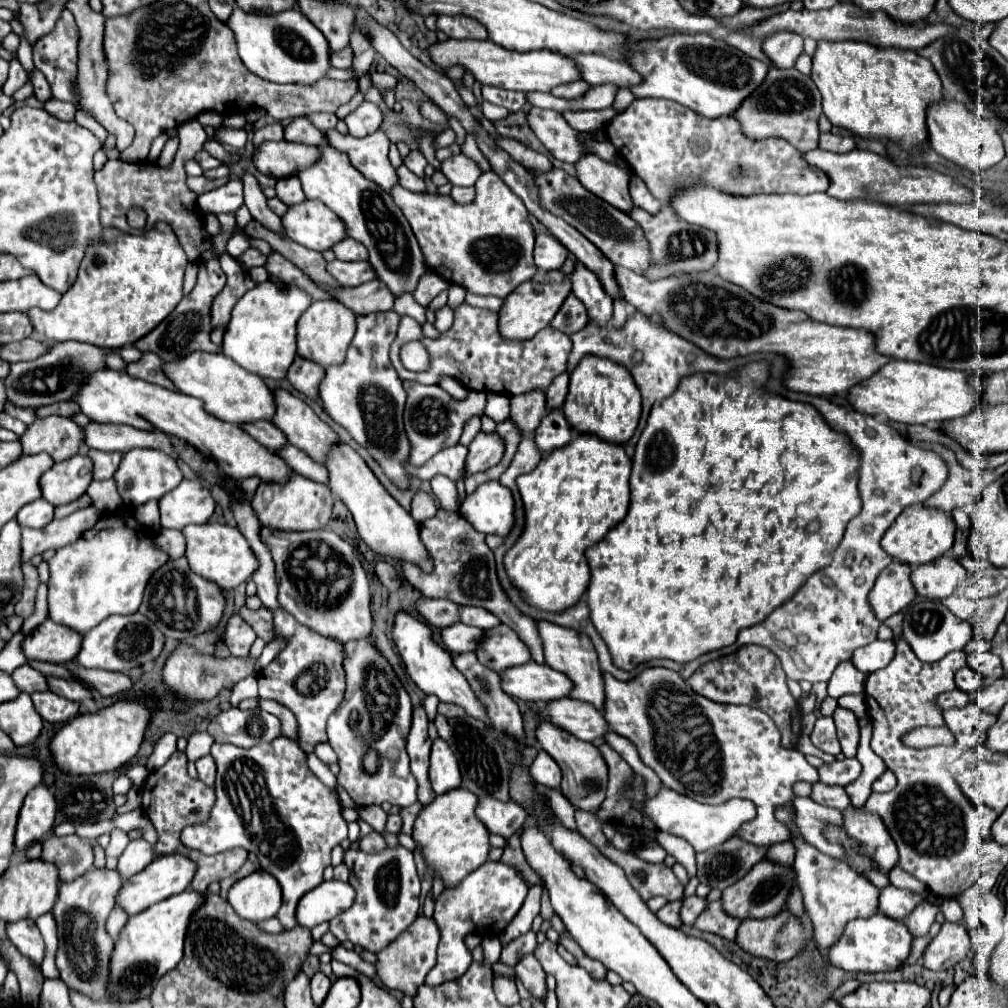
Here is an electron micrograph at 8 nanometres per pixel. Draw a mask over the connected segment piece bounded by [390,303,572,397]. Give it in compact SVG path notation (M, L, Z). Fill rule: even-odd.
M462 303L454 309L454 323L446 333L440 333L436 339L422 337L422 327L412 317L402 317L398 335L390 349L390 359L396 373L402 381L416 381L424 385L438 385L440 377L452 377L460 381L470 391L486 393L506 393L522 395L534 389L548 389L554 377L566 371L567 360L572 349L570 337L552 327L542 329L528 341L510 341L502 339L498 331L498 313L472 307ZM406 341L422 341L430 353L430 371L414 373L408 371L400 361L400 347Z

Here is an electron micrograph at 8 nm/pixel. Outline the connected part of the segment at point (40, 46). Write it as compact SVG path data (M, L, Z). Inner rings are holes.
M64 9L62 17L58 19L56 27L50 31L50 35L44 35L40 37L34 45L32 45L32 53L34 53L34 65L40 73L44 73L44 77L48 79L50 87L52 87L52 93L56 99L62 99L62 101L74 101L72 97L72 81L76 79L76 73L78 73L78 29L76 29L76 23L74 23L74 17L68 9Z

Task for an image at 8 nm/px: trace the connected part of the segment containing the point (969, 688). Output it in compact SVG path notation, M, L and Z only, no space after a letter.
M968 665L956 671L954 683L956 683L958 689L962 689L962 691L966 691L966 693L970 693L970 695L976 695L978 689L982 687L982 679L980 679L980 675L974 673L974 669L968 667Z

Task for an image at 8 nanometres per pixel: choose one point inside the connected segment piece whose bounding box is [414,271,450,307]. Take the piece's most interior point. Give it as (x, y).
(431, 284)

